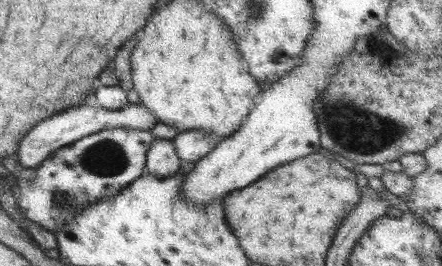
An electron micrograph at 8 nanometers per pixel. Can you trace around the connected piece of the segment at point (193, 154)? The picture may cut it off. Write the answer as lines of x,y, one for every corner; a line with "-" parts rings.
187,130
180,132
172,138
177,150
177,156
183,163
197,162
200,158
207,156
215,145
221,140
215,134
207,134
203,130

